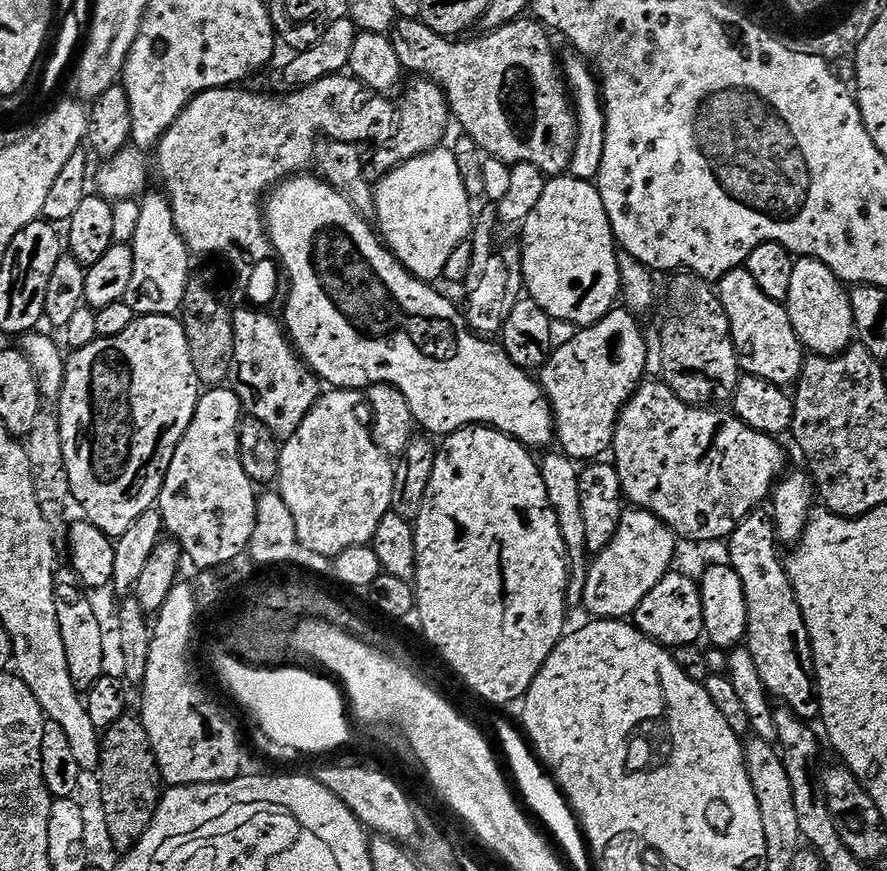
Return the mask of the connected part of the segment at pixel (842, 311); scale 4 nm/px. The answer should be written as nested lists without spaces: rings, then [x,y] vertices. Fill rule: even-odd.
[[[800,258],[793,263],[786,307],[800,343],[809,353],[839,356],[852,347],[856,336],[852,297],[849,289],[822,262]]]

